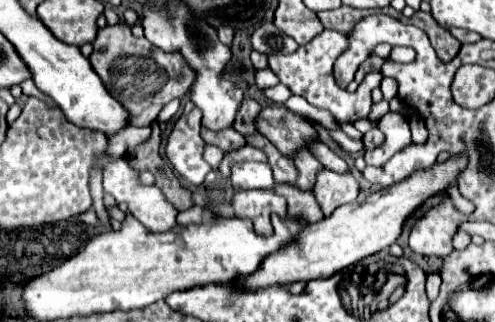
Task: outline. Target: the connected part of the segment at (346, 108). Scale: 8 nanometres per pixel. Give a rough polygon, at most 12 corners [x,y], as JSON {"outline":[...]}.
{"outline":[[326,29],[290,55],[268,55],[280,83],[338,123],[364,119],[382,73],[356,93],[332,75],[346,35]]}

